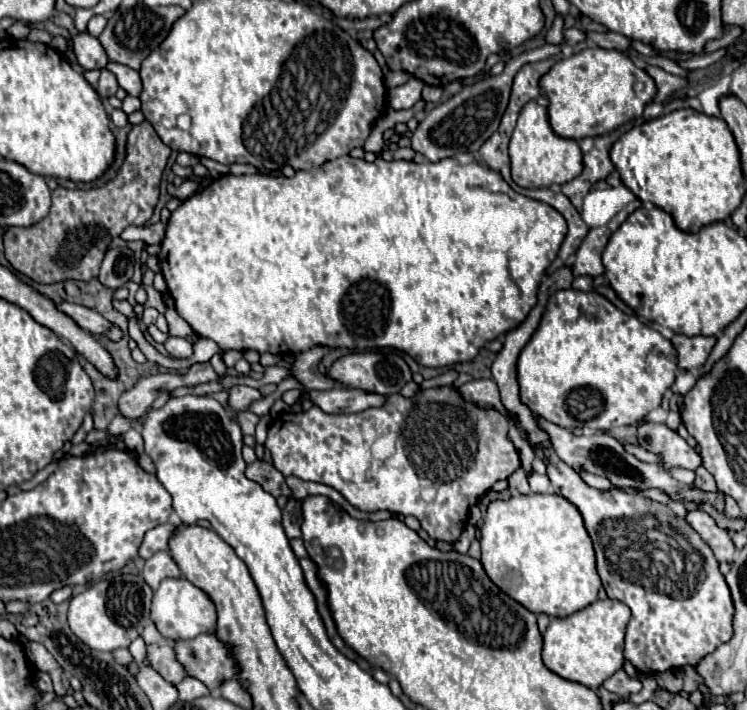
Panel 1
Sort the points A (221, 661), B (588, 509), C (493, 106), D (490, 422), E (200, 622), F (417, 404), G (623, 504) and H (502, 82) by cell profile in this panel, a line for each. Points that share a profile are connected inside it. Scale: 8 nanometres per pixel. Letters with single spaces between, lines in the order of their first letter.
A
B G
C H
D F
E

